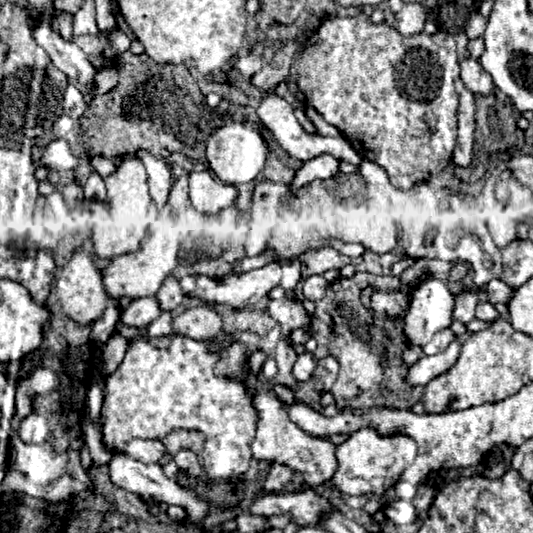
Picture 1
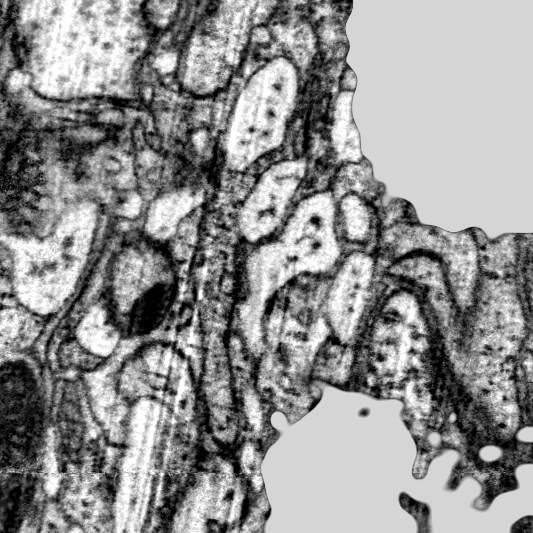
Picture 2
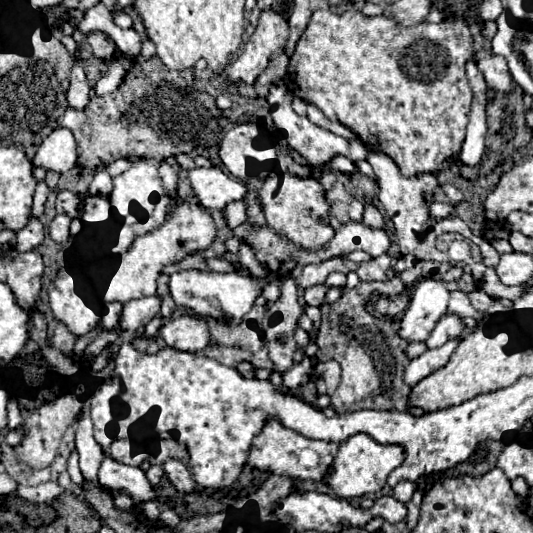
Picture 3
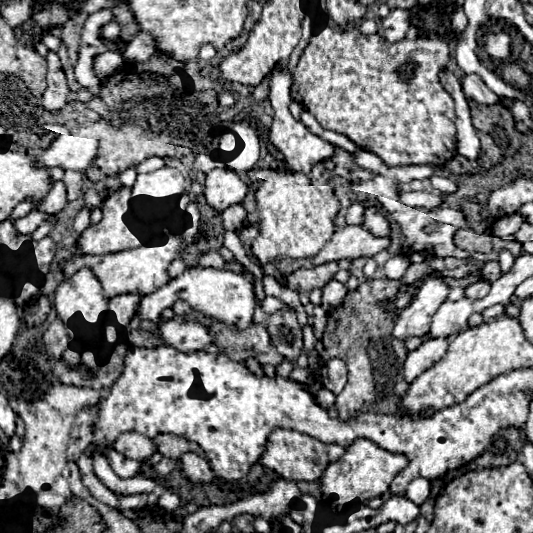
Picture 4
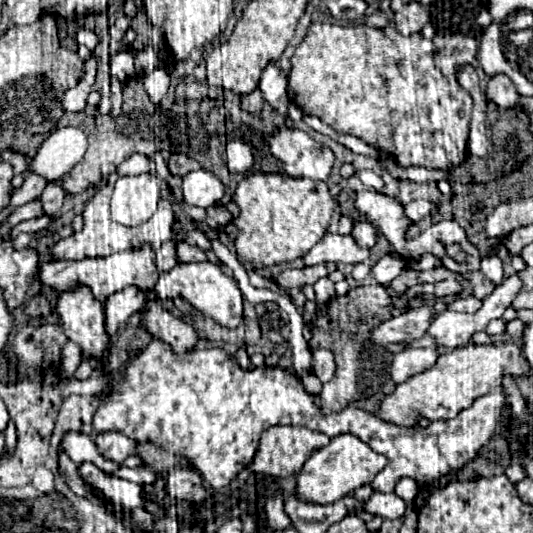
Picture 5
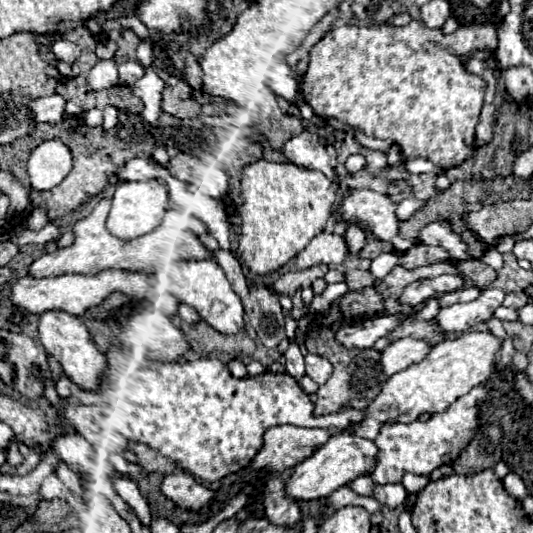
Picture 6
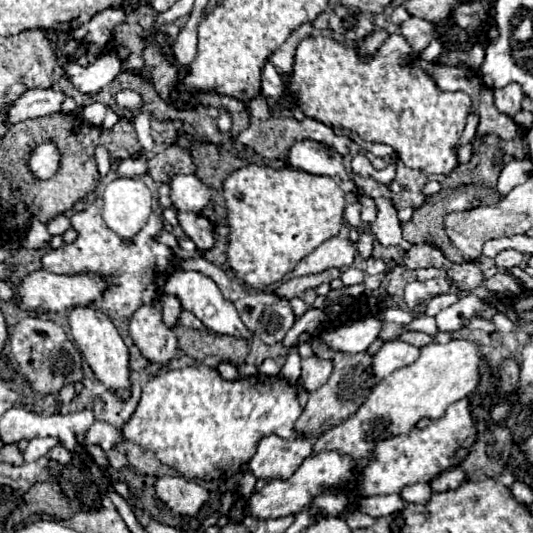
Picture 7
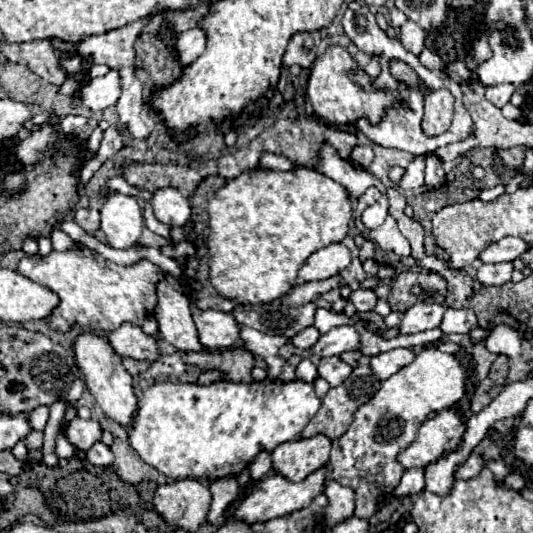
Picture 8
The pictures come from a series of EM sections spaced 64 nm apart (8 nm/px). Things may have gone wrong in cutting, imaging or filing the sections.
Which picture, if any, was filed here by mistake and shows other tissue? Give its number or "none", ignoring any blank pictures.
2

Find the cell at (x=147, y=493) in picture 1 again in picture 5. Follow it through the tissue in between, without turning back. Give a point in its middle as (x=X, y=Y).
(x=78, y=446)

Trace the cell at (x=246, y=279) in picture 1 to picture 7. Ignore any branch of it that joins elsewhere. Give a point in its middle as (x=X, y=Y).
(x=199, y=294)

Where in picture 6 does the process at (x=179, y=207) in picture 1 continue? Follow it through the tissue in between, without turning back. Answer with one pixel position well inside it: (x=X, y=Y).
(x=69, y=293)

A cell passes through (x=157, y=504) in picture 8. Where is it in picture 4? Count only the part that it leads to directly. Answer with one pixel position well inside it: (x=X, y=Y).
(x=199, y=471)

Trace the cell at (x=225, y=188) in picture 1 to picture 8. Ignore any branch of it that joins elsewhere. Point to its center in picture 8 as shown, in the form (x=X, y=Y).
(x=170, y=206)

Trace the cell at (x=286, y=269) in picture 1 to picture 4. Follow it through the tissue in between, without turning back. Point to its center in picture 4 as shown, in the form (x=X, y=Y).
(x=285, y=333)

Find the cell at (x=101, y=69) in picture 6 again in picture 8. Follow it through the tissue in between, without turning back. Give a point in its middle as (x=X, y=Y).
(x=102, y=93)

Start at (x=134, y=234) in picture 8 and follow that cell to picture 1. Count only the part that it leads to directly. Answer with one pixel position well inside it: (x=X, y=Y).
(x=127, y=193)

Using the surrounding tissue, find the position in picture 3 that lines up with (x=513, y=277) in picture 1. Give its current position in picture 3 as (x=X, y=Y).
(x=508, y=273)

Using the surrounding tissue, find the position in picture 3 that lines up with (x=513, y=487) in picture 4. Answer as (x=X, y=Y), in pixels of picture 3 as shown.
(x=491, y=493)

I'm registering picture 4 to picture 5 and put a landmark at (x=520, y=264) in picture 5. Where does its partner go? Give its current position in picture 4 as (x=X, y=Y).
(x=532, y=252)

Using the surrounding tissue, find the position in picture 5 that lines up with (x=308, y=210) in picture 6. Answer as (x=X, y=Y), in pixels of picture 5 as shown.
(x=307, y=215)

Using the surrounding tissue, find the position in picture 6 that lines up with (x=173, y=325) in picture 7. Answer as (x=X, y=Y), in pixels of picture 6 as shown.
(x=173, y=322)

